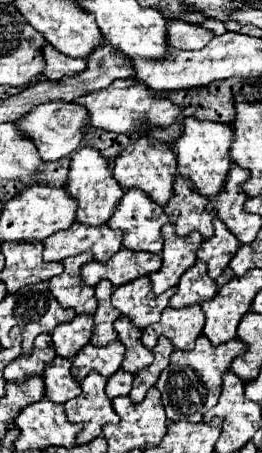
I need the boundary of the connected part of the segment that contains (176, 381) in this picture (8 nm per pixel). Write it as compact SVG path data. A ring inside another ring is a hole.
M199 336L193 350L173 350L169 366L161 372L157 380L157 388L163 396L165 412L171 422L187 420L187 422L201 422L203 414L211 410L221 394L221 376L229 370L229 364L237 354L245 350L245 342L235 338L227 344L213 346L207 336Z

